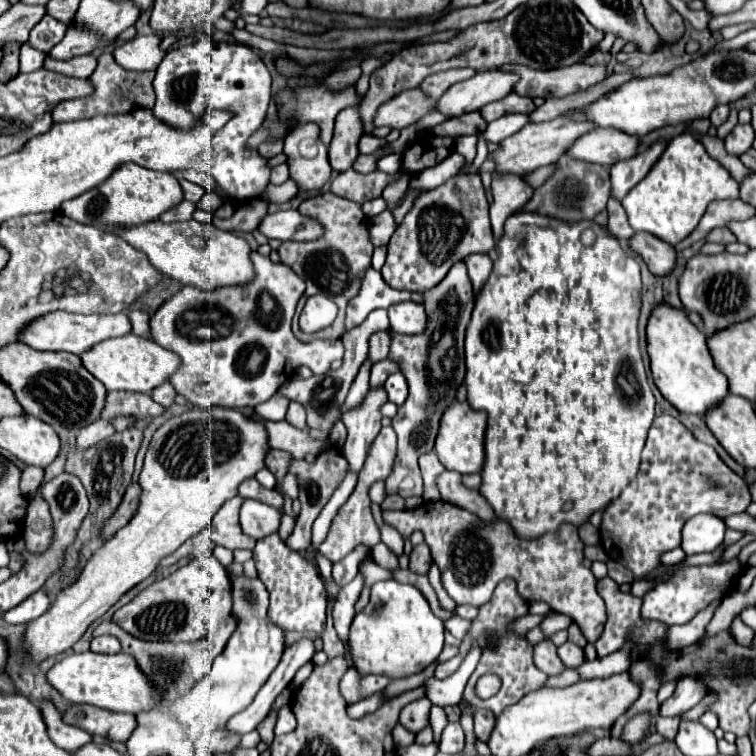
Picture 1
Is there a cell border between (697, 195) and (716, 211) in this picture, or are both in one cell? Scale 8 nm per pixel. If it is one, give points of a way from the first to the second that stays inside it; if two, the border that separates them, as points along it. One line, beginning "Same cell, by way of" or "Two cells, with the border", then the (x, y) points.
Two cells, with the border (674, 247), (689, 236), (699, 225), (701, 218), (705, 215), (707, 206), (712, 201), (740, 197)

